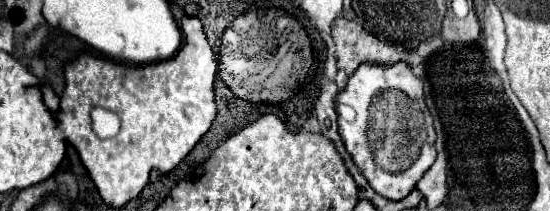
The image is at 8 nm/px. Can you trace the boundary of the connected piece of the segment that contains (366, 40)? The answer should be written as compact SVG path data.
M337 18L333 22L333 40L335 40L335 58L339 70L353 74L361 62L373 60L381 64L393 64L399 60L407 62L409 66L423 64L426 60L416 52L405 54L395 52L395 46L387 46L369 32L363 30L361 24L355 24L345 18Z

